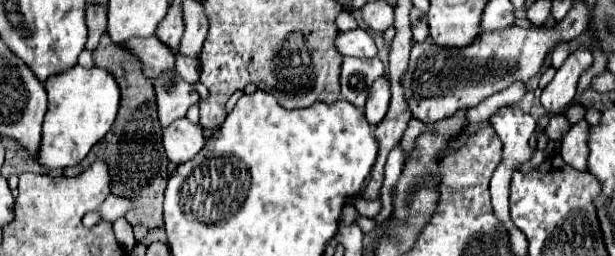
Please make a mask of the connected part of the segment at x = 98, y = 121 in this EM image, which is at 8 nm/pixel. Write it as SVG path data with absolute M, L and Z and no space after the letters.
M77 65L51 75L45 89L49 95L49 109L43 119L39 151L31 159L45 169L73 167L83 161L91 147L111 129L119 109L119 87L111 73L101 71L99 67L85 69Z

